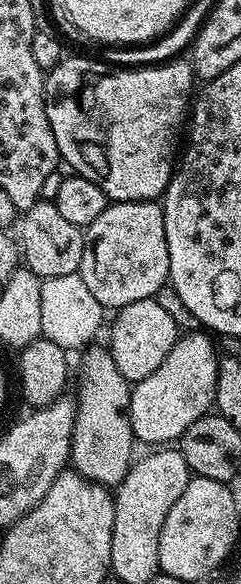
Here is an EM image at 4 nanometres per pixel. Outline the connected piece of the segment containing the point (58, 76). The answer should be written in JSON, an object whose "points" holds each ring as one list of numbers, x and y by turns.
{"points":[[65,57,45,76,47,121,51,125,51,133,55,133,58,156,64,166,65,163,69,166,70,172,82,175,87,181,95,181,95,185,99,185,105,196,115,203,157,201,164,196,179,155,177,138,180,135,182,138,194,94,192,62,185,60,184,63,181,57,160,65,137,65,134,68,134,71,116,71,93,59]]}

